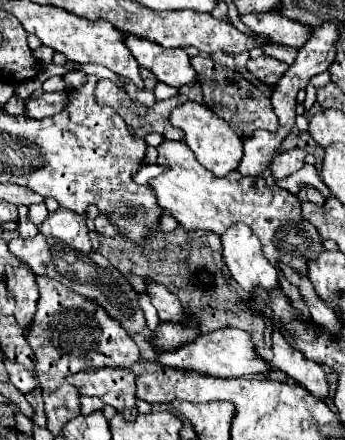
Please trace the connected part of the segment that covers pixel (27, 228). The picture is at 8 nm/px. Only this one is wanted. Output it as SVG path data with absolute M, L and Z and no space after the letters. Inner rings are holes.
M18 207L18 233L24 239L30 239L34 235L38 235L38 227L28 219L28 207Z

